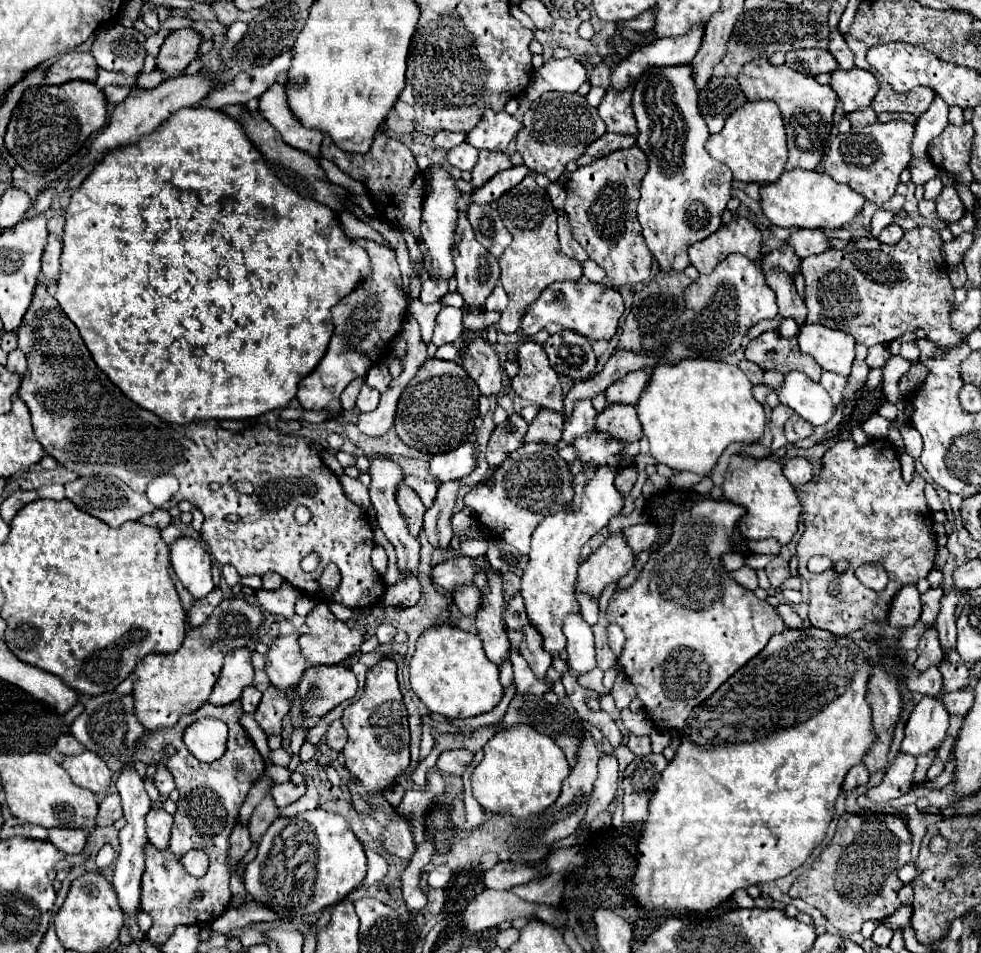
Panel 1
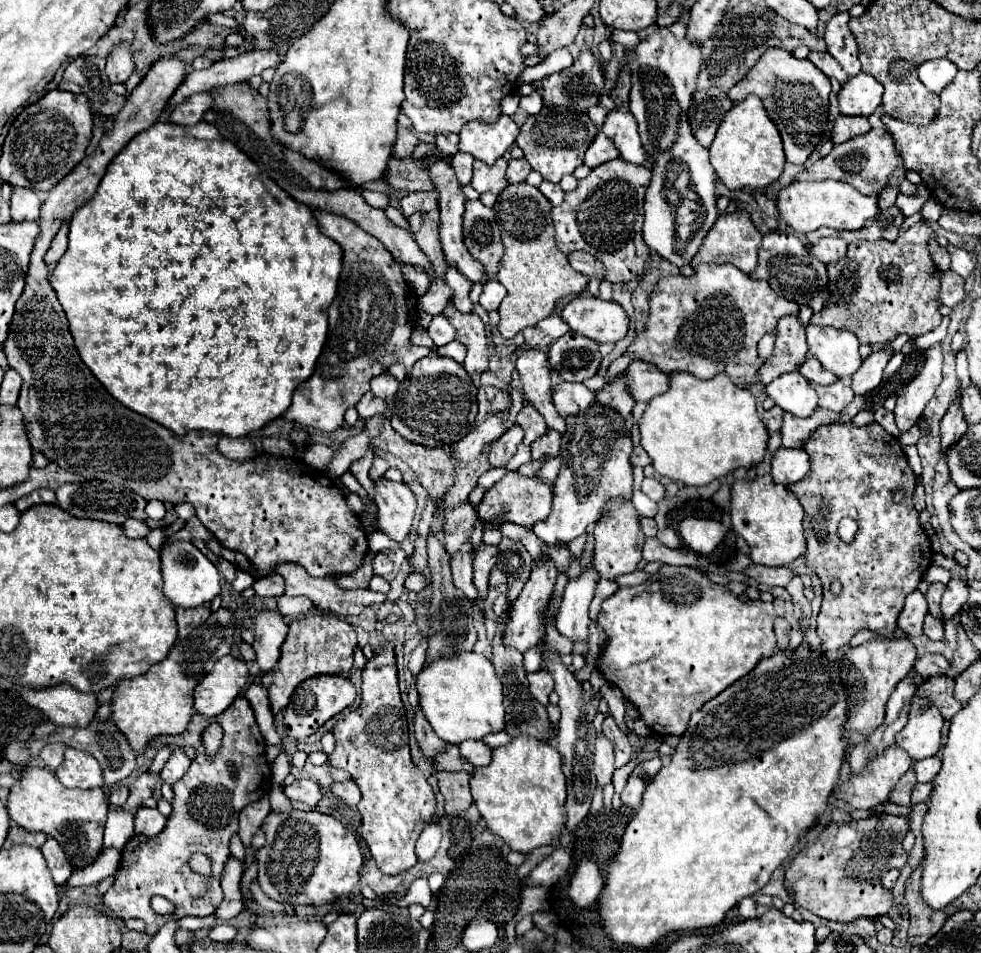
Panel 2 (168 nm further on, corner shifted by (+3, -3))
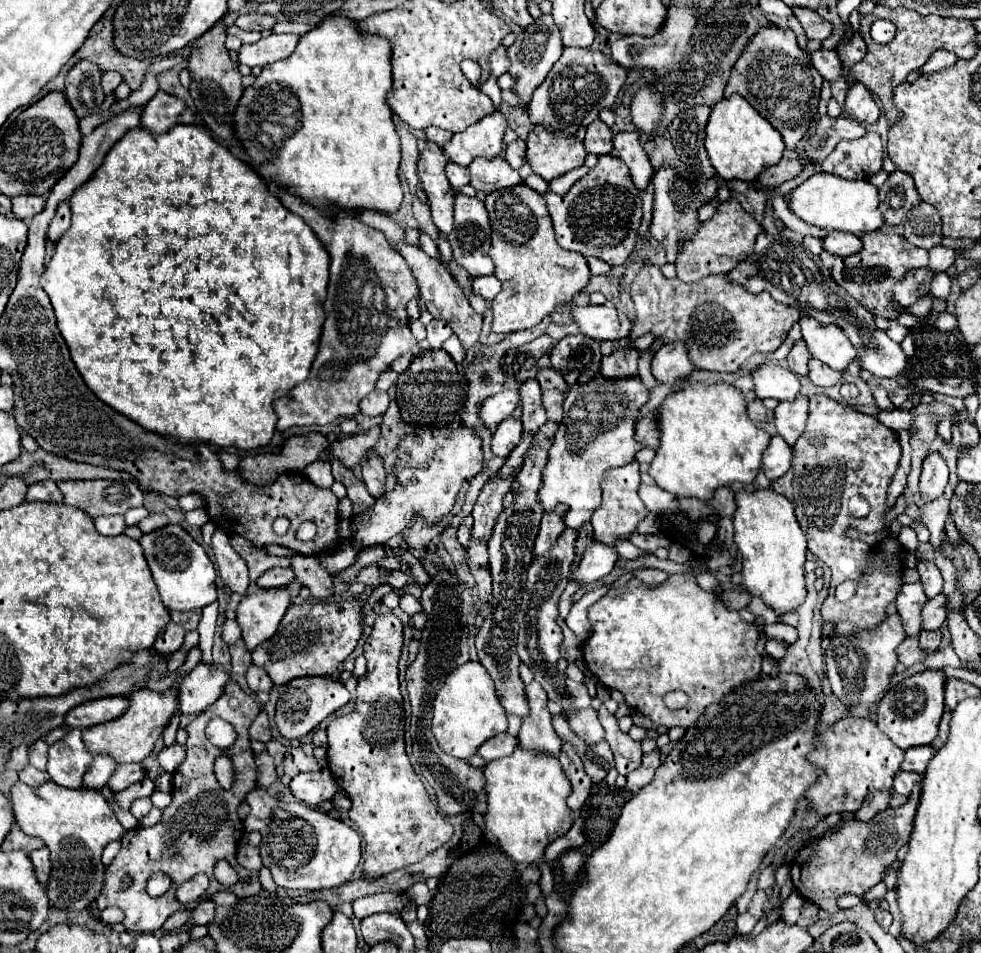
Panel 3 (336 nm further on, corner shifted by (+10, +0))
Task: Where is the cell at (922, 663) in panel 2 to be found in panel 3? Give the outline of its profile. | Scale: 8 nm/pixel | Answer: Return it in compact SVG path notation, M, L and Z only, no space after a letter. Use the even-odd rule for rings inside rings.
M908 637L908 639L904 639L904 643L898 647L898 659L900 659L900 663L904 663L906 667L912 667L914 663L926 659L926 655L928 655L928 651L918 645L918 637Z

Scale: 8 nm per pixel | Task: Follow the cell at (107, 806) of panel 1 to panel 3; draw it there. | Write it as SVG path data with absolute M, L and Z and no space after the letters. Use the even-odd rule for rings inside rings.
M128 763L128 765L118 765L118 769L114 771L114 775L108 781L108 787L118 793L128 789L130 785L134 785L136 781L142 781L146 777L146 771L140 763Z

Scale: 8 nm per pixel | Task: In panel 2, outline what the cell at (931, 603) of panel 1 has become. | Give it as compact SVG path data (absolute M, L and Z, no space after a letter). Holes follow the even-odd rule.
M927 616L923 630L925 630L927 638L931 638L931 640L943 640L943 622L941 620L937 620L933 616Z

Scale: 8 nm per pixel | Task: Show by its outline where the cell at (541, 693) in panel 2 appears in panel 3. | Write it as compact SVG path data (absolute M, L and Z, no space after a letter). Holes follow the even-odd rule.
M532 681L526 685L526 697L530 703L530 713L522 719L522 727L518 733L520 747L558 757L562 741L552 727L552 715L546 707L546 691L538 681Z

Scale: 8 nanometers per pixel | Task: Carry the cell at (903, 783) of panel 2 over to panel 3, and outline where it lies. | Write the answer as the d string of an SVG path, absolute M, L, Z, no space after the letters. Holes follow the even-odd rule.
M874 791L874 795L868 795L866 803L862 803L862 807L856 811L856 819L860 821L872 819L876 813L890 807L890 799L892 799L890 791Z

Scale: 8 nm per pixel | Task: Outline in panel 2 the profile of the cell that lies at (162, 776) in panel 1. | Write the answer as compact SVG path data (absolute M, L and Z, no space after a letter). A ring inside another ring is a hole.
M173 750L171 758L167 760L165 768L161 770L161 778L163 778L163 782L167 782L167 784L177 782L177 780L187 772L189 764L191 764L189 758L187 758L181 750Z

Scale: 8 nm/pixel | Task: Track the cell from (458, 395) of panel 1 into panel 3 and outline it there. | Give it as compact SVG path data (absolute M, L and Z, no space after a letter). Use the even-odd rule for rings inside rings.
M442 349L420 351L410 367L400 373L396 383L396 403L400 407L400 417L414 427L444 427L460 421L460 415L468 399L468 381L464 371L450 359Z

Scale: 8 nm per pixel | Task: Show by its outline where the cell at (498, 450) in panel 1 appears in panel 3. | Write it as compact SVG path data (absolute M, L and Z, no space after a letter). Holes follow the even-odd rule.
M518 419L502 421L492 435L492 453L506 459L522 439L522 423Z

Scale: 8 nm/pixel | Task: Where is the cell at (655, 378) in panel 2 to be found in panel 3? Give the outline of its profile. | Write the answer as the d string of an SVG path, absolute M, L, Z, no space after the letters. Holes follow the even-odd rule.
M668 343L662 345L654 355L650 363L652 375L656 377L658 383L664 385L674 385L678 377L686 377L696 369L688 357L686 357L686 347L682 343Z

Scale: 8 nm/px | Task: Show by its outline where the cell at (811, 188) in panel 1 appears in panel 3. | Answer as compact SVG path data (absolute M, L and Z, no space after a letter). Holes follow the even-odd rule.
M814 173L802 185L788 193L790 211L802 221L826 231L848 231L862 235L882 227L882 215L878 213L878 189L870 181L848 181L832 173Z

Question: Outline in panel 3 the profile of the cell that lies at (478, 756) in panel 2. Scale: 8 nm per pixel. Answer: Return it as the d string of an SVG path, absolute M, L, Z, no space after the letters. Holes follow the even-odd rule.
M500 733L494 739L488 739L486 743L482 743L482 747L478 749L478 755L484 761L494 761L498 757L506 757L514 751L514 747L518 745L518 739L508 735L508 733Z

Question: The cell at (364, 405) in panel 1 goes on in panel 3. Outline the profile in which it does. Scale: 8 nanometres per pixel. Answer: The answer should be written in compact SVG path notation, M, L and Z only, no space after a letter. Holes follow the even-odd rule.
M372 391L370 395L366 395L366 399L362 399L360 403L360 413L362 415L384 415L384 411L388 409L390 397L384 391Z

